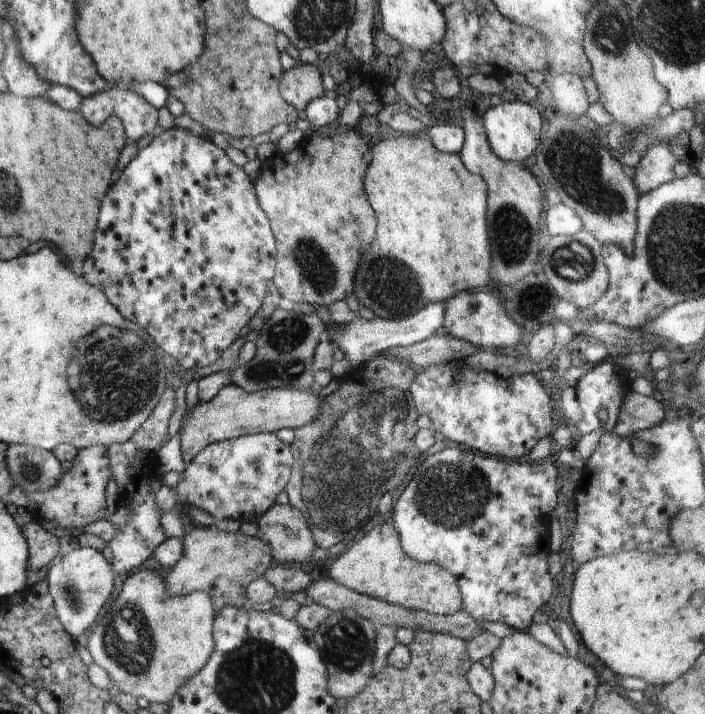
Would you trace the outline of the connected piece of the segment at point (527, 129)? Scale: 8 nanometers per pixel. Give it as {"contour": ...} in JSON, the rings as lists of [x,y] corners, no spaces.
{"contour":[[[503,101],[502,104],[491,107],[481,121],[490,149],[504,163],[520,162],[523,164],[524,160],[530,159],[530,154],[536,152],[536,146],[540,144],[542,118],[538,114],[538,110],[526,102]]]}

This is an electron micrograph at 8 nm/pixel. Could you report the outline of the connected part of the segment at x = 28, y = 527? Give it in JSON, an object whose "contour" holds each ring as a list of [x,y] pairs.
{"contour":[[[34,519],[24,526],[24,537],[30,546],[29,568],[33,572],[47,570],[59,554],[59,538],[44,530],[39,519]]]}

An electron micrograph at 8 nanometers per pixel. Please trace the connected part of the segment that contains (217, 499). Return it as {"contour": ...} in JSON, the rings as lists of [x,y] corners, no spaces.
{"contour":[[[259,433],[240,436],[231,440],[222,440],[210,444],[200,451],[179,478],[176,488],[178,502],[187,501],[192,507],[209,512],[215,521],[232,519],[239,523],[256,523],[275,503],[280,492],[285,490],[291,476],[294,460],[290,446],[276,438],[276,433]]]}

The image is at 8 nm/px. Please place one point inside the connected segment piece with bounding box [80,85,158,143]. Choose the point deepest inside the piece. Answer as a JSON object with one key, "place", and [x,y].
{"place":[138,118]}

